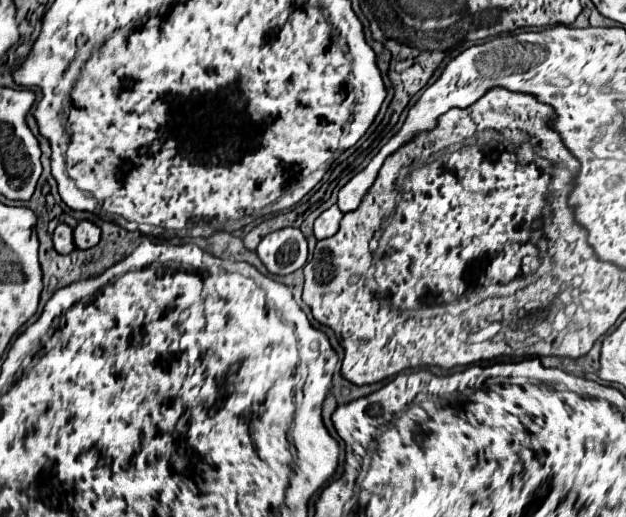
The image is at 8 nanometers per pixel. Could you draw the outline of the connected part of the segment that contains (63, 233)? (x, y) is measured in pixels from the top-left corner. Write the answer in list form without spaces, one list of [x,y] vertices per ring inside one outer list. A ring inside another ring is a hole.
[[[59,223],[55,233],[53,233],[53,243],[55,243],[55,249],[63,255],[71,253],[75,249],[75,243],[73,243],[73,229],[67,225],[67,223]]]

